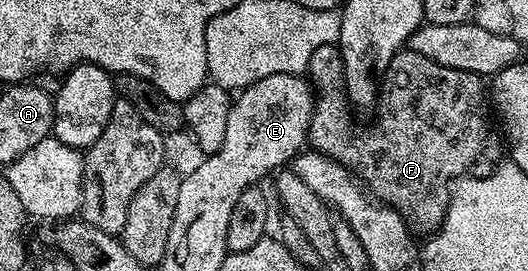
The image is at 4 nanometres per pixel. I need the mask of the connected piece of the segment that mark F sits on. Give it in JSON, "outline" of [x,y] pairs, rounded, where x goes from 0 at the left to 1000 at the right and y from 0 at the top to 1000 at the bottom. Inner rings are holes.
{"outline":[[[638,162],[606,170],[597,185],[581,280],[597,343],[583,542],[642,598],[667,635],[691,683],[699,720],[752,779],[784,863],[818,863],[835,838],[847,790],[854,697],[867,664],[890,649],[920,649],[951,601],[953,502],[930,410],[920,299],[884,258],[854,258],[854,244],[831,244],[831,229],[816,229],[816,214],[801,214],[801,199],[773,185],[752,192],[748,214],[741,214],[741,244],[722,303],[722,351],[714,362],[710,402],[714,446],[706,472],[676,472],[669,446],[672,413],[653,339],[650,229]]]}

